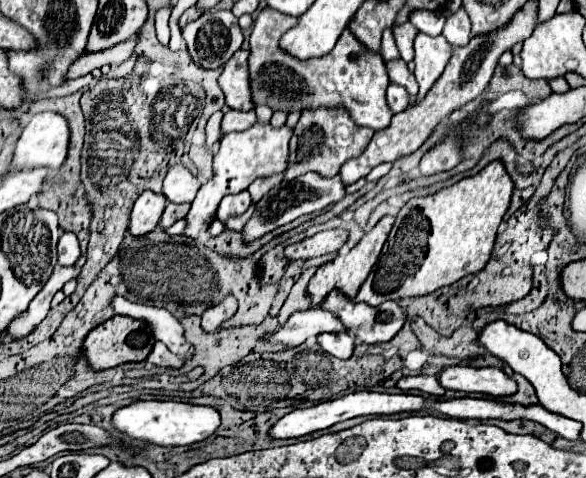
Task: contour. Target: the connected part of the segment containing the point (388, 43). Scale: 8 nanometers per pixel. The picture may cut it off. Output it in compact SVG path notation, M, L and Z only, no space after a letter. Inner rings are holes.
M386 28L382 34L382 52L380 54L382 54L384 62L390 62L390 60L398 58L398 48L396 48L396 42L394 42L392 28Z

